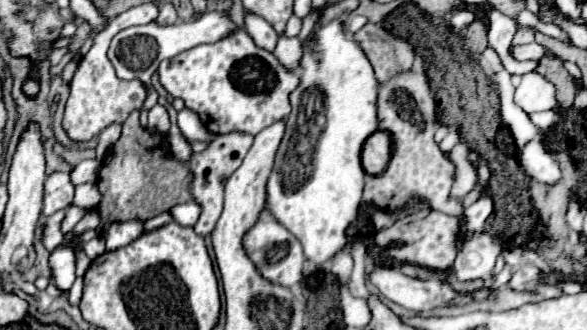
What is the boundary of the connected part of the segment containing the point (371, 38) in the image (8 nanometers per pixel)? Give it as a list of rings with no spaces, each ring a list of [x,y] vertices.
[[[365,24],[353,34],[353,40],[361,46],[361,50],[365,50],[365,56],[369,58],[379,82],[387,82],[397,72],[413,66],[413,46],[381,26]]]

